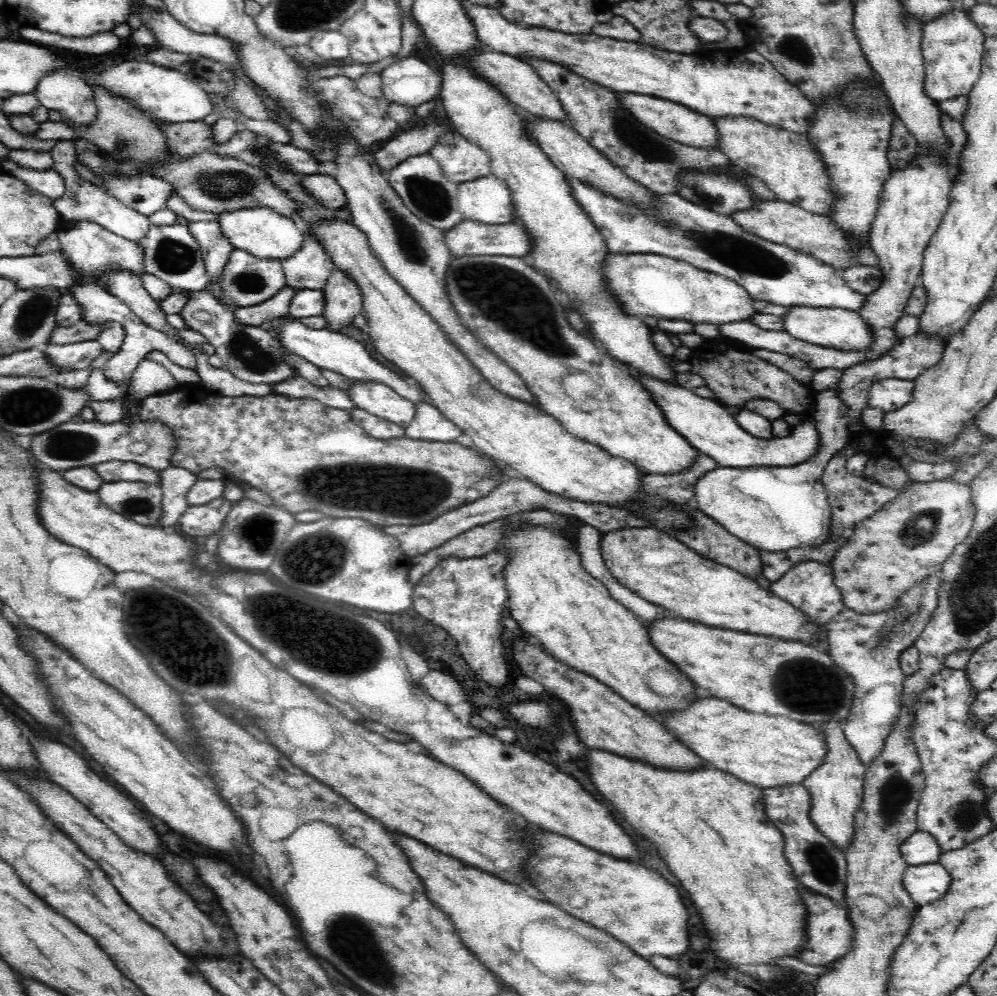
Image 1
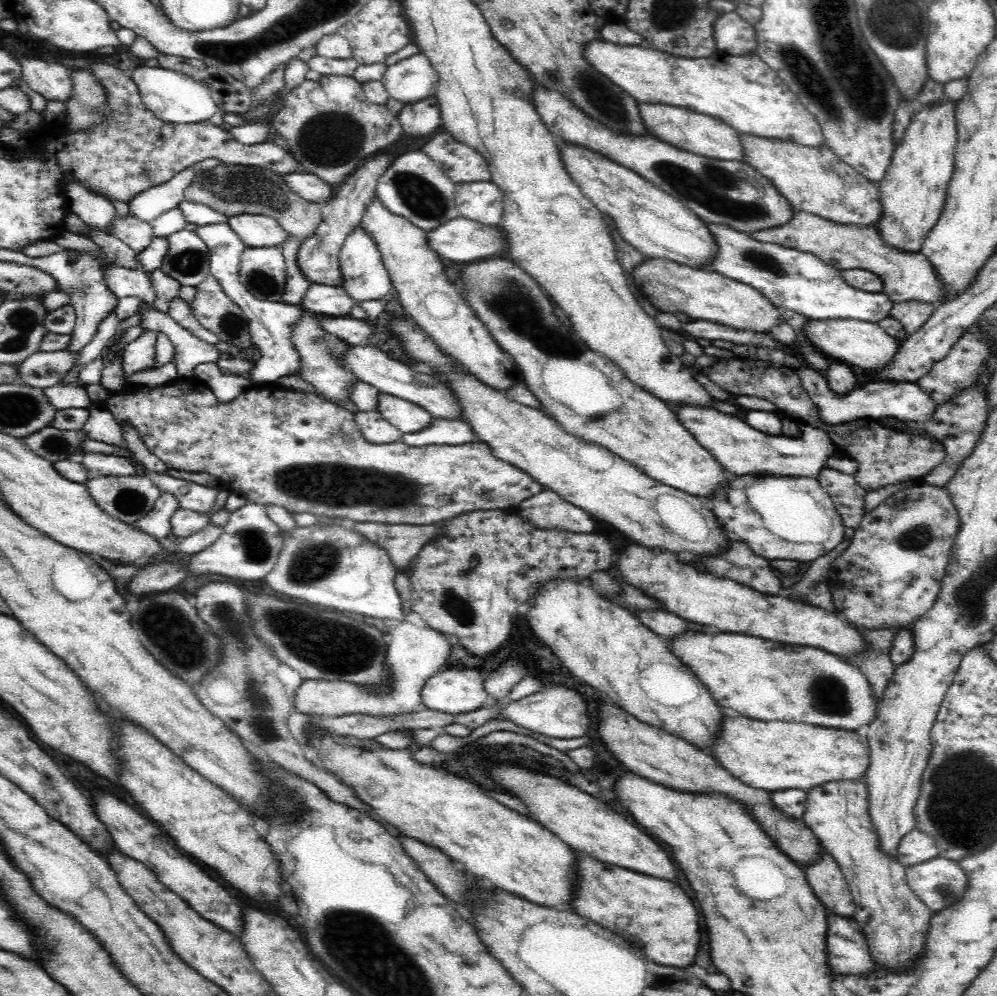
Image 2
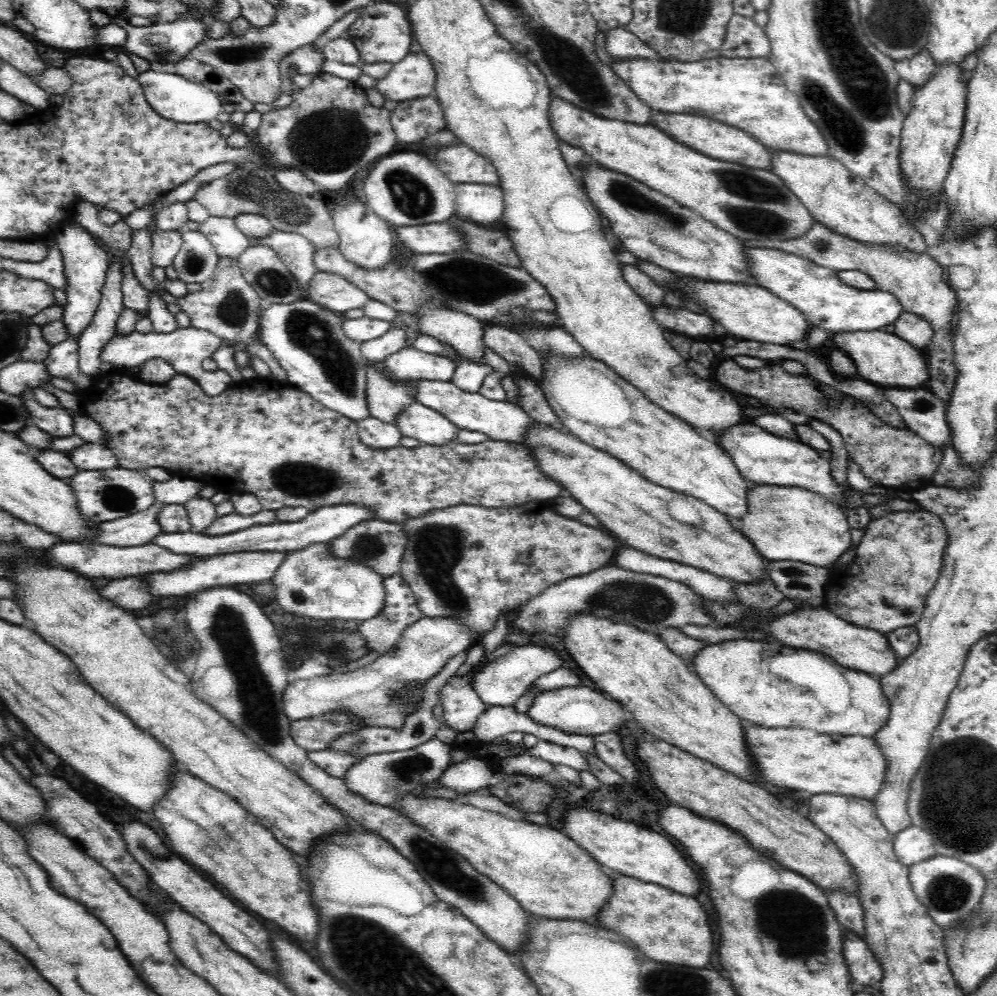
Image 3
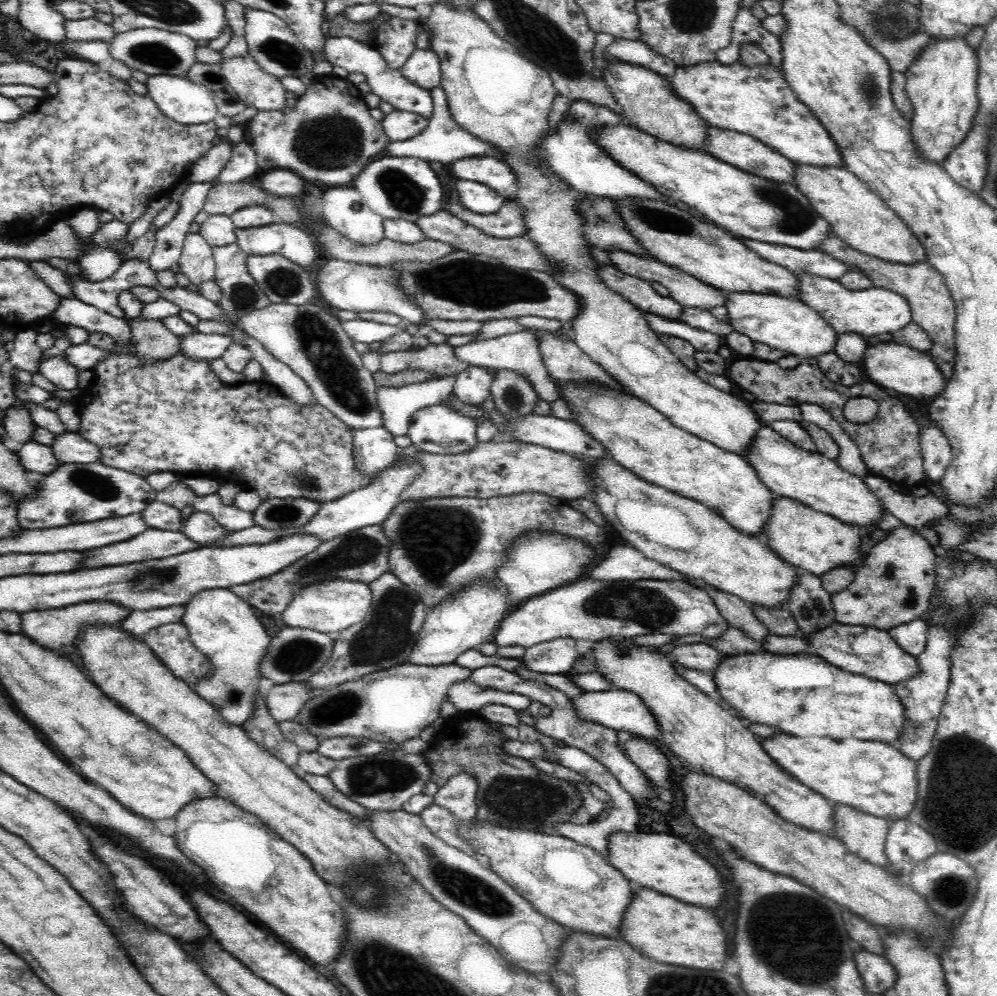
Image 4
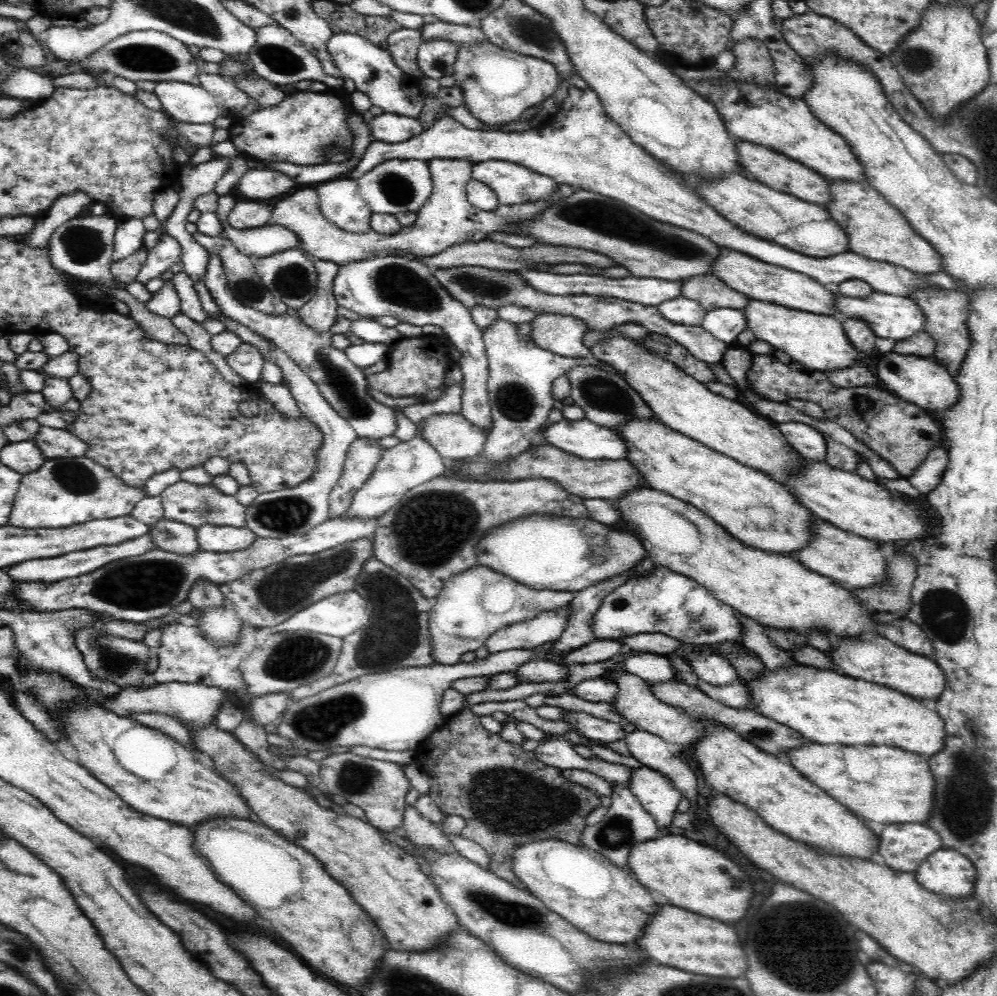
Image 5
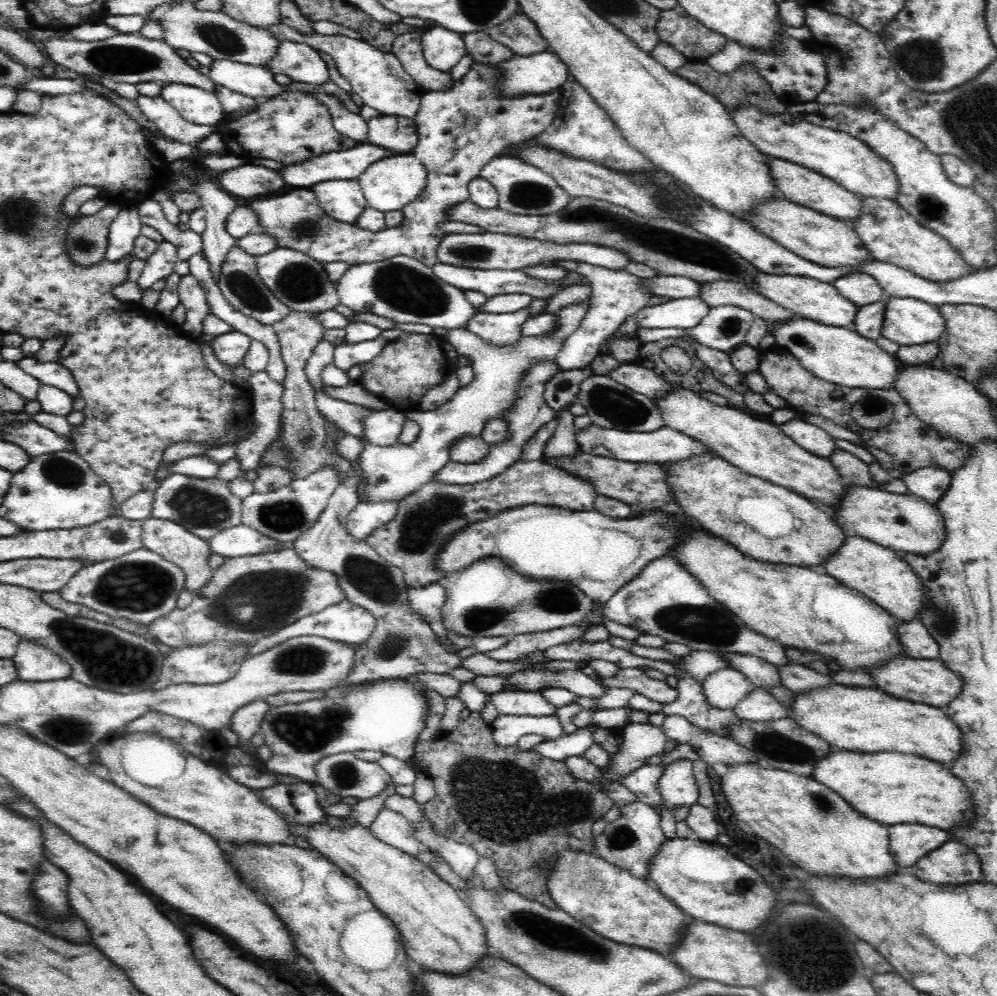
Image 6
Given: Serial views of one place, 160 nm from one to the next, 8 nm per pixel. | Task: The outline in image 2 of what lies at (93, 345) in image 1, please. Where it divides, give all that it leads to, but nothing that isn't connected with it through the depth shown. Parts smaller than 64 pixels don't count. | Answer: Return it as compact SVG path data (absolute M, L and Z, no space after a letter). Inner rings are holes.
M64 350L56 352L32 352L16 365L18 383L34 388L56 386L74 366L76 353Z

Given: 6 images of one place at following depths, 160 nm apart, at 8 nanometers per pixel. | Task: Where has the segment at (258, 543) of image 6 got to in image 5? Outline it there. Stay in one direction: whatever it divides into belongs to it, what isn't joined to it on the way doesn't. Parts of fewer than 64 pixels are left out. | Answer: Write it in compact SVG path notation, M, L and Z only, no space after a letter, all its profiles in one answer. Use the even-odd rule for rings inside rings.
M203 524L196 529L202 551L225 553L241 551L256 542L258 536L245 524L242 527L221 527Z

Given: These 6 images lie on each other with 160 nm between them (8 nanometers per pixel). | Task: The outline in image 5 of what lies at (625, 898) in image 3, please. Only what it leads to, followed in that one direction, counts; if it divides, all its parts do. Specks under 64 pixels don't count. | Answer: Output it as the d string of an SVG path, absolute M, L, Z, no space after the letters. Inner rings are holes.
M660 906L654 920L644 930L644 936L636 942L646 954L664 966L680 968L692 974L740 978L746 972L746 956L734 928L698 914L686 912L676 906Z

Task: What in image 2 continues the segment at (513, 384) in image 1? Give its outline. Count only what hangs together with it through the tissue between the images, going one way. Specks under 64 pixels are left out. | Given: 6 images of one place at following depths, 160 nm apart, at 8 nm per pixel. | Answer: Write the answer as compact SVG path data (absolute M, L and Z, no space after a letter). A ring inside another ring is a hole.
M376 198L366 208L366 212L364 212L361 218L361 225L375 240L376 246L378 246L378 250L382 254L384 264L392 279L392 286L396 288L396 292L408 318L420 330L424 331L438 345L438 348L444 350L451 358L462 364L479 381L497 391L506 390L508 386L522 381L520 369L514 366L513 358L509 354L504 353L498 346L490 331L474 314L470 305L462 297L462 291L458 285L454 285L454 283L448 281L448 277L444 273L444 264L440 263L438 254L426 245L426 233L422 229L412 225L406 218L390 213Z

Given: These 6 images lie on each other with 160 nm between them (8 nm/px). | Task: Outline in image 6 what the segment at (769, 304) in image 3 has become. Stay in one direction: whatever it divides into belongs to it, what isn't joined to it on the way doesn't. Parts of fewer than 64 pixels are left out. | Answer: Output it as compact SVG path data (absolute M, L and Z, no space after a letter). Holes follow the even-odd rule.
M796 317L780 325L773 334L779 346L787 348L814 376L848 388L895 390L900 362L880 345L858 334L854 328L826 326Z

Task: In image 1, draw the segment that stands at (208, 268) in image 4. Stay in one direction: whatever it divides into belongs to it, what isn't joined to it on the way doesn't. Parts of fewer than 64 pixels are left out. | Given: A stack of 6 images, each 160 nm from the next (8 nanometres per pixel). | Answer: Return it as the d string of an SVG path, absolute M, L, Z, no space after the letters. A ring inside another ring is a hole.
M178 222L163 227L151 224L145 237L139 240L139 245L144 249L145 272L162 278L174 290L196 292L208 285L205 260L189 227L184 227Z

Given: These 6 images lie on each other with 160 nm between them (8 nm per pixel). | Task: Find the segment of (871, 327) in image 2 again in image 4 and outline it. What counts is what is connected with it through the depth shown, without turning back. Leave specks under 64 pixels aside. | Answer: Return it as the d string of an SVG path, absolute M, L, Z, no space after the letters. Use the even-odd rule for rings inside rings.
M868 340L862 367L867 380L875 383L877 387L895 394L914 396L921 402L931 401L945 389L944 375L928 353L920 352L906 345L898 345L894 341L873 343L873 341Z

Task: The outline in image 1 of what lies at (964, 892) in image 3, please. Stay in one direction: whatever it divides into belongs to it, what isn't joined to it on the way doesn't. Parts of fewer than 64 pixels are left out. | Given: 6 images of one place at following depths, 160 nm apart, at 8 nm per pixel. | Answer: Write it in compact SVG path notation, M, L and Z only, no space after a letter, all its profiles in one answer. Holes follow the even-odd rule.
M939 862L908 865L903 876L903 887L918 907L940 900L950 890L950 884L950 873Z

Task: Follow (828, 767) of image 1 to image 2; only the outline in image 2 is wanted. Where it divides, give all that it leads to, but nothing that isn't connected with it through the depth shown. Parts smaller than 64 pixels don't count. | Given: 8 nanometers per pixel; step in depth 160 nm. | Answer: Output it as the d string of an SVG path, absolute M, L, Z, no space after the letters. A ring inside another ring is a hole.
M836 781L815 786L807 792L805 803L802 819L843 872L856 906L853 920L866 935L869 954L876 966L890 973L911 971L926 956L933 913L908 887L906 867L896 857L882 852L877 828L869 815L865 781Z

